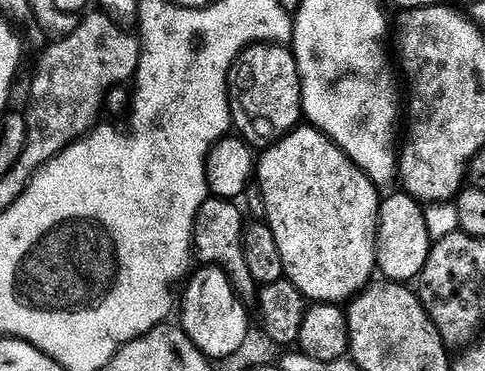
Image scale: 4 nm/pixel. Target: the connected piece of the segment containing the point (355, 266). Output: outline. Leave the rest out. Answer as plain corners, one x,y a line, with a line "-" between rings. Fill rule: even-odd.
297,127
291,133
281,136
280,141
265,157
258,161
258,185
260,193
264,196
264,205
268,208
267,224
271,225
274,235
284,259
284,271
287,280
298,287
298,291
312,303
344,303
356,297
361,290
367,288
373,280
372,272
378,269
378,230
380,228
380,207
382,204
381,190
336,146
333,141
315,127

